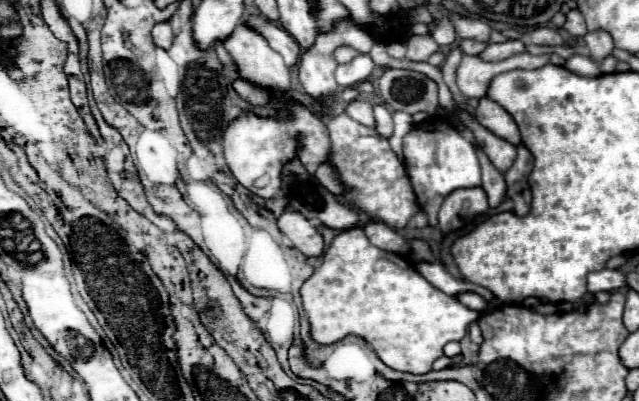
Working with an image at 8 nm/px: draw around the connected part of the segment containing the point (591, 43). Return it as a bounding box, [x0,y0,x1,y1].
[584,30,614,62]

